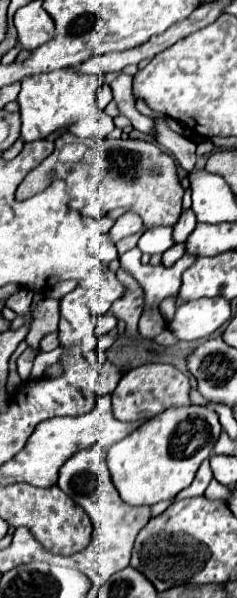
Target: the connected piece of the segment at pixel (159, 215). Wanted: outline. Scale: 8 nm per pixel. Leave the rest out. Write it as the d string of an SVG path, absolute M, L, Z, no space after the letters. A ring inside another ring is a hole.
M69 133L57 137L55 151L49 155L49 165L39 165L23 179L23 185L17 189L17 199L29 199L35 193L45 191L45 187L55 179L65 179L71 197L97 201L105 211L127 207L127 211L133 211L143 219L145 227L177 223L185 189L177 175L177 163L169 153L143 139L87 139L87 153L81 161L61 163L57 155L67 141ZM93 167L95 181L99 177L99 185L91 183Z

